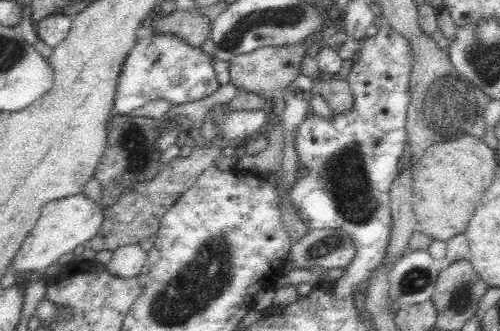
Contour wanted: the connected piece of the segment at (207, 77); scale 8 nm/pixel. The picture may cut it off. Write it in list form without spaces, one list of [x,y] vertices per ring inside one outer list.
[[[150,33],[146,39],[137,41],[136,47],[128,53],[109,116],[129,115],[158,98],[177,106],[212,95],[220,87],[212,67],[213,57],[201,49],[193,49],[174,35]]]

